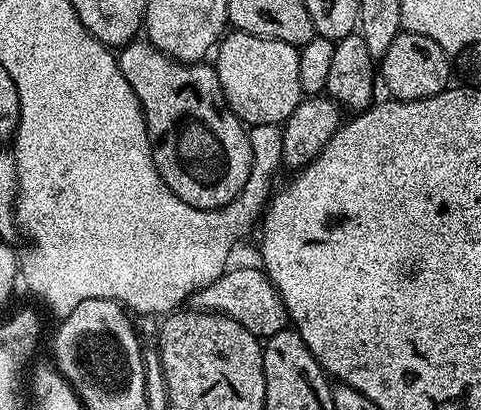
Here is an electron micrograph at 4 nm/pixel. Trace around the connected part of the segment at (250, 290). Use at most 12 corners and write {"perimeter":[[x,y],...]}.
{"perimeter":[[235,267],[192,306],[235,320],[261,341],[290,326],[269,276]]}

